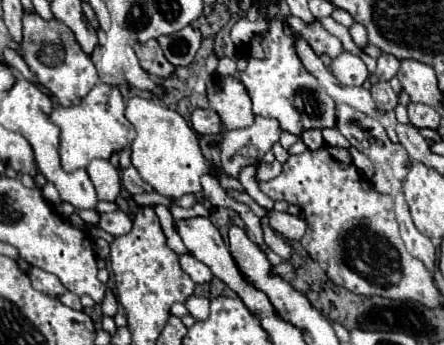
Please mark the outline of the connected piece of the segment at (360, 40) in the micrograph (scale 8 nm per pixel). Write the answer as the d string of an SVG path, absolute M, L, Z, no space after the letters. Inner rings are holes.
M355 22L349 30L351 30L351 36L353 36L353 42L355 42L359 48L363 48L363 46L367 44L367 32L365 32L365 26L359 24L359 22Z

